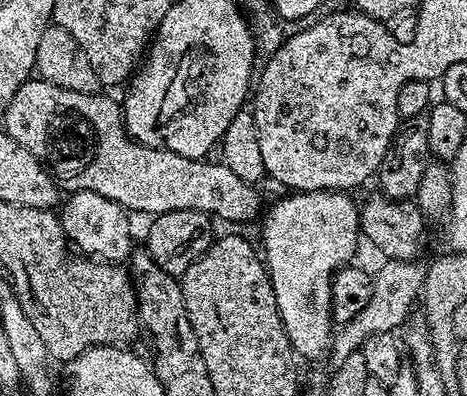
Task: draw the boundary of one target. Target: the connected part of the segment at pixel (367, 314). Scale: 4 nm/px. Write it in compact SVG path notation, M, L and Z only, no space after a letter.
M397 261L383 262L383 267L373 272L372 278L372 297L368 299L368 305L356 315L352 321L341 324L335 330L328 352L329 366L331 368L344 365L352 353L360 350L362 342L376 333L397 332L398 326L410 315L410 310L419 302L422 294L422 286L426 283L425 266L421 262L411 261L409 263L400 263Z

